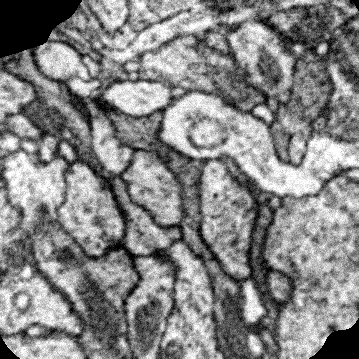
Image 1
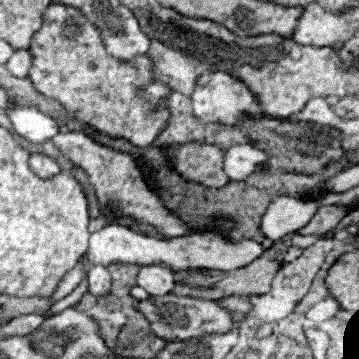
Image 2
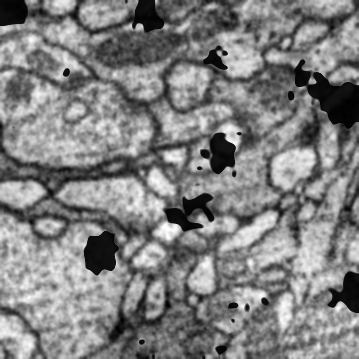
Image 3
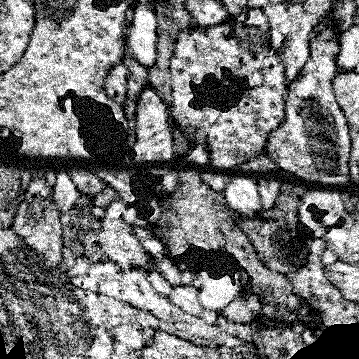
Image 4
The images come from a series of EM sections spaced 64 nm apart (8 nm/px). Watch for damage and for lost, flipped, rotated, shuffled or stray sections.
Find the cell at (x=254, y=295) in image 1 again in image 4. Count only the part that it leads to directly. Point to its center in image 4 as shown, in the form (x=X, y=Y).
(x=141, y=39)

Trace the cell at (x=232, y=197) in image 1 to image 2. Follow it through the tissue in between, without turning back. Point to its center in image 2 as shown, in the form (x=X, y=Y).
(x=119, y=190)

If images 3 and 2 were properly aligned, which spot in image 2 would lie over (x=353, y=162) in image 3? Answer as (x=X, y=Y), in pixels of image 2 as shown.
(x=347, y=234)

